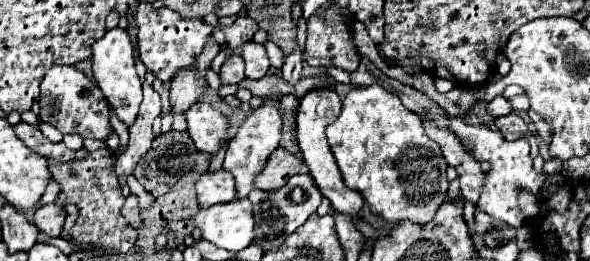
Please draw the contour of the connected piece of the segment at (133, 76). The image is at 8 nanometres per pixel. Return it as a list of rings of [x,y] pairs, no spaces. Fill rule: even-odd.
[[[123,28],[107,30],[103,38],[95,40],[91,60],[93,60],[93,76],[95,76],[101,92],[105,94],[105,98],[109,100],[109,104],[115,108],[117,118],[121,122],[125,122],[127,126],[131,126],[133,120],[135,120],[135,114],[139,112],[141,82],[139,82],[139,76],[135,72],[133,46],[131,46],[131,40],[129,40],[127,30],[123,30]]]

